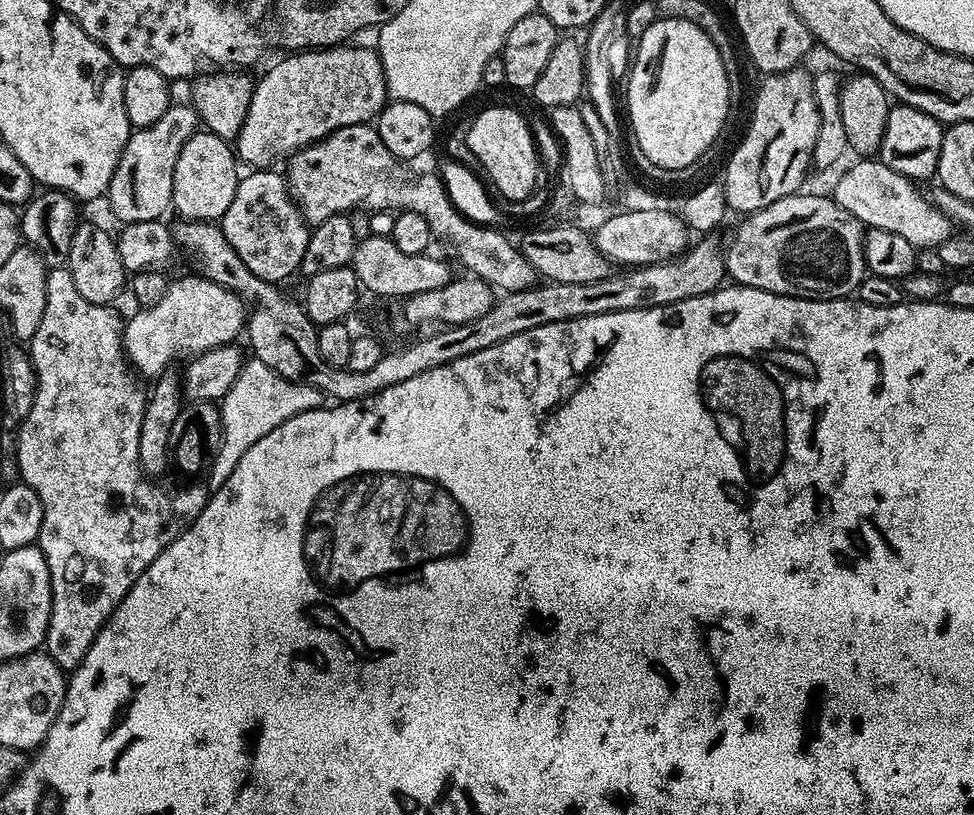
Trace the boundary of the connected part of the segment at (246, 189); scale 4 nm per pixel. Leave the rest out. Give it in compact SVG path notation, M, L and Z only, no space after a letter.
M252 170L248 177L241 179L236 185L234 200L226 206L226 214L220 217L218 227L233 247L234 253L242 258L250 271L260 279L281 282L292 276L304 263L304 251L308 245L308 236L302 234L295 240L280 225L272 204L268 201L268 187L272 184L272 176L268 170Z

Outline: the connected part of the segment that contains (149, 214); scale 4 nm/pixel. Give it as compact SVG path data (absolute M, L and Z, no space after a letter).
M169 107L168 112L149 128L135 129L124 144L106 191L106 201L124 224L160 220L172 202L172 170L176 155L189 135L198 128L198 117L191 107Z

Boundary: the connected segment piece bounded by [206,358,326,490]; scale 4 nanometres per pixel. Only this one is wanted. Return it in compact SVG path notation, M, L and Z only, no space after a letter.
M254 358L249 359L219 405L220 445L216 447L216 456L206 472L207 487L212 490L220 488L222 482L230 478L234 466L238 466L242 454L246 454L246 450L250 450L250 446L254 446L258 438L270 434L270 430L282 426L282 422L309 412L311 408L323 408L325 404L326 397L319 388L282 378L277 372L270 370L270 366L259 363Z

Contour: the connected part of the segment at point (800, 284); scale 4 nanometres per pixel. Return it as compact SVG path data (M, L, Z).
M793 194L770 202L770 206L751 213L736 232L732 245L726 248L726 272L737 285L761 288L783 296L802 296L822 300L848 298L859 289L866 275L864 262L865 225L835 199L824 196Z

